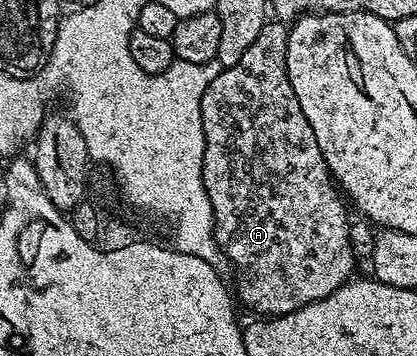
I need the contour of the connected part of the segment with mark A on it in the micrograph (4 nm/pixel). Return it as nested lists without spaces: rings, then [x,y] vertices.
[[[267,22],[260,30],[260,34],[256,34],[256,42],[252,42],[252,46],[248,46],[248,50],[244,50],[240,62],[236,62],[236,66],[223,68],[220,74],[216,74],[216,78],[212,78],[212,82],[208,82],[208,90],[204,90],[204,98],[200,102],[200,118],[204,122],[204,142],[206,143],[202,177],[204,178],[204,190],[208,190],[208,202],[212,204],[214,241],[218,243],[218,247],[226,255],[232,268],[238,271],[237,303],[239,305],[242,303],[248,311],[254,312],[250,314],[258,318],[283,316],[289,312],[295,312],[297,308],[302,308],[306,304],[323,300],[328,295],[328,290],[355,275],[356,257],[354,247],[350,245],[352,220],[351,217],[346,217],[347,205],[332,183],[330,171],[324,162],[324,154],[320,154],[320,146],[316,142],[316,134],[312,134],[312,126],[308,126],[308,118],[304,118],[304,110],[300,110],[300,102],[292,90],[292,82],[288,82],[286,55],[288,54],[289,33],[289,27],[285,23]]]

